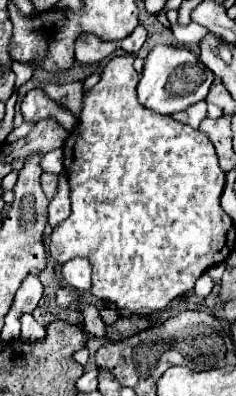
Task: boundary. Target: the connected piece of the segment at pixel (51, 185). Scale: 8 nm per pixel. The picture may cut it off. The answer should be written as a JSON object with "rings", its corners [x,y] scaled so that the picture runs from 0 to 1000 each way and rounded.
{"rings":[[[186,437],[178,442],[178,477],[186,477],[203,503],[229,503],[237,482],[246,482],[246,442],[237,437]]]}

